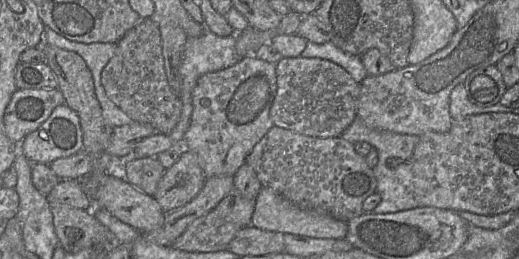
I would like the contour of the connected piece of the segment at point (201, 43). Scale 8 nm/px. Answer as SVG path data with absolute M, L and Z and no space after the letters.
M207 29L198 37L187 38L182 62L178 69L180 81L178 97L182 101L182 111L177 125L169 135L175 142L181 141L183 145L186 145L183 137L190 124L190 117L192 113L192 92L198 79L207 73L229 68L240 61L241 57L236 51L237 40L237 32L228 37L220 37Z

